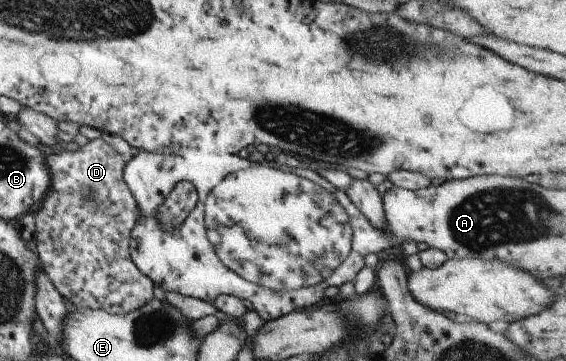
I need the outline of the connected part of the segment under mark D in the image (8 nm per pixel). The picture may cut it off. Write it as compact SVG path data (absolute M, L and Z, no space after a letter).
M95 138L88 140L84 145L80 146L75 151L71 152L54 152L47 150L44 153L43 160L49 173L49 186L45 196L41 199L39 209L34 213L34 235L32 244L37 251L37 259L41 263L42 270L46 274L46 277L51 281L54 289L65 299L66 303L72 308L76 309L93 309L102 310L109 314L124 315L138 309L146 302L154 299L152 296L153 283L143 274L138 271L138 268L132 263L129 256L129 235L133 225L137 221L139 215L139 209L137 203L129 192L128 186L123 178L123 167L125 162L118 152L114 151L106 142L101 138Z

